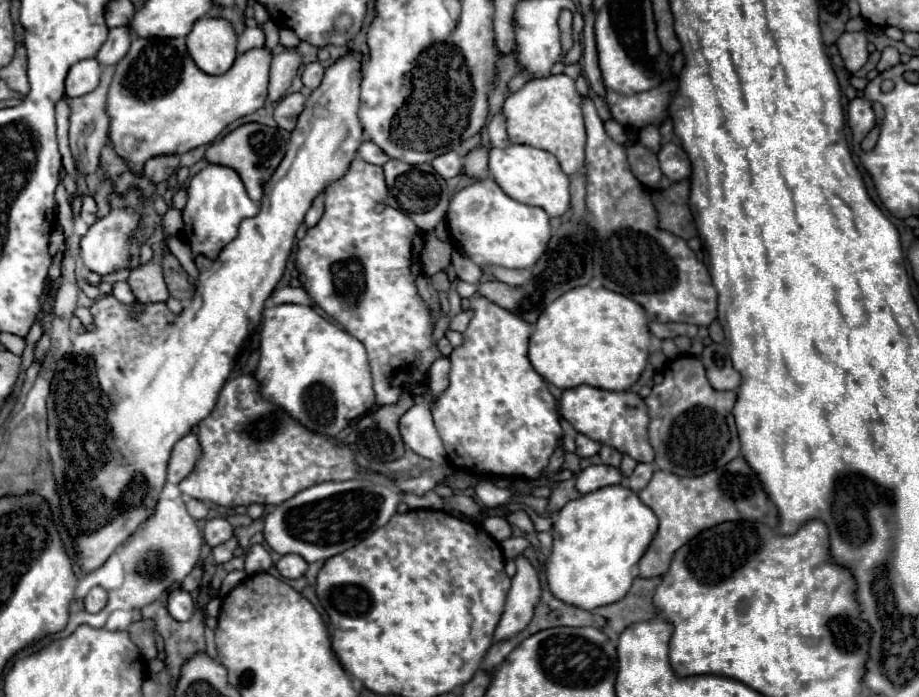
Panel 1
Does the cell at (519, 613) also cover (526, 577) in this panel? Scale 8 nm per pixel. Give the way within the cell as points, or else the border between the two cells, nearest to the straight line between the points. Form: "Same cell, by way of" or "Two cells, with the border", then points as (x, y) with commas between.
Same cell, by way of (522, 595)

